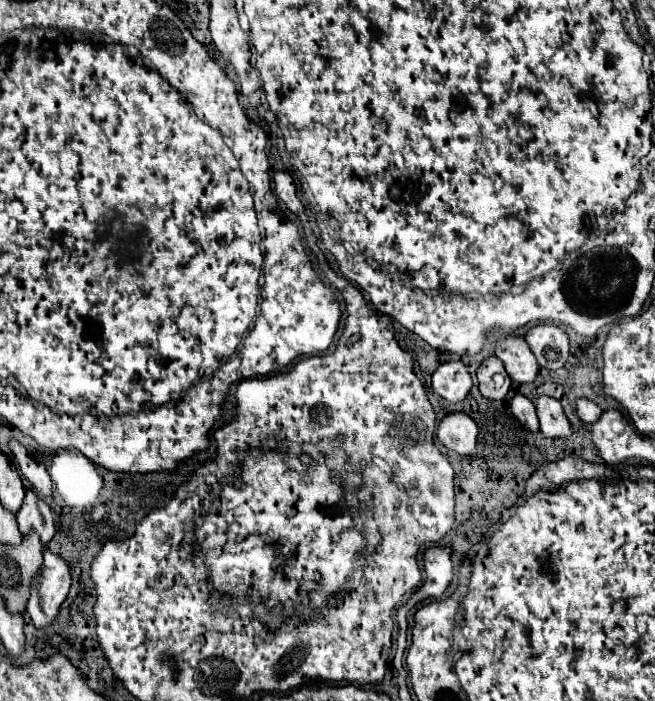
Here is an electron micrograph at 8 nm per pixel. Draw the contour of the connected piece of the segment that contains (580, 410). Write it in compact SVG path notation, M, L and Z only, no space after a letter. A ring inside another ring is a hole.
M577 400L577 416L579 416L581 422L585 422L585 424L591 426L601 416L601 412L603 410L597 404L593 404L589 400Z

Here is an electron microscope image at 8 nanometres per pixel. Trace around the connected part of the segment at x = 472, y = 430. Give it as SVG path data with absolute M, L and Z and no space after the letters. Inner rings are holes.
M463 412L447 414L439 422L437 438L447 450L453 450L461 456L471 456L477 444L477 424Z

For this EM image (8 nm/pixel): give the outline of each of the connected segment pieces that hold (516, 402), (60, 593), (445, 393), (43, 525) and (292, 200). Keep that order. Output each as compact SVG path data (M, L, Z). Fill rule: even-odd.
M515 396L511 400L511 412L513 416L521 422L523 428L527 428L529 432L539 432L539 422L537 422L537 414L535 414L535 404L525 398L525 396Z
M49 550L43 552L43 558L43 572L35 578L35 588L31 588L31 598L27 602L27 614L39 630L45 630L55 622L71 586L67 562Z
M445 362L433 372L433 390L447 402L461 402L471 390L471 376L465 364Z
M33 492L25 494L23 508L17 514L17 524L19 524L19 530L23 536L29 536L31 530L35 530L45 546L51 542L51 538L55 534L49 506Z
M275 172L273 176L275 180L275 196L287 206L287 210L291 210L293 214L301 214L303 212L303 204L297 198L297 190L293 184L293 178L287 172Z

